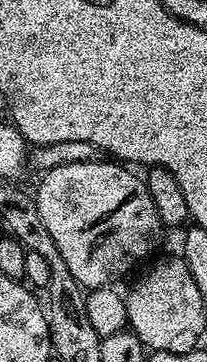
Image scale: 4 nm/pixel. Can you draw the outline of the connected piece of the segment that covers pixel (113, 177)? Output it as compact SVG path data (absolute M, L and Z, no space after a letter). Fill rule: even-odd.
M115 160L66 164L47 171L41 177L44 179L40 187L34 190L38 216L42 216L54 244L58 244L58 252L62 252L62 260L66 260L70 276L74 276L82 288L93 290L99 286L112 286L115 278L134 269L136 262L142 261L160 242L160 217L158 208L154 208L154 200L150 200L148 183L141 175L139 178L128 170L131 169L127 165Z

